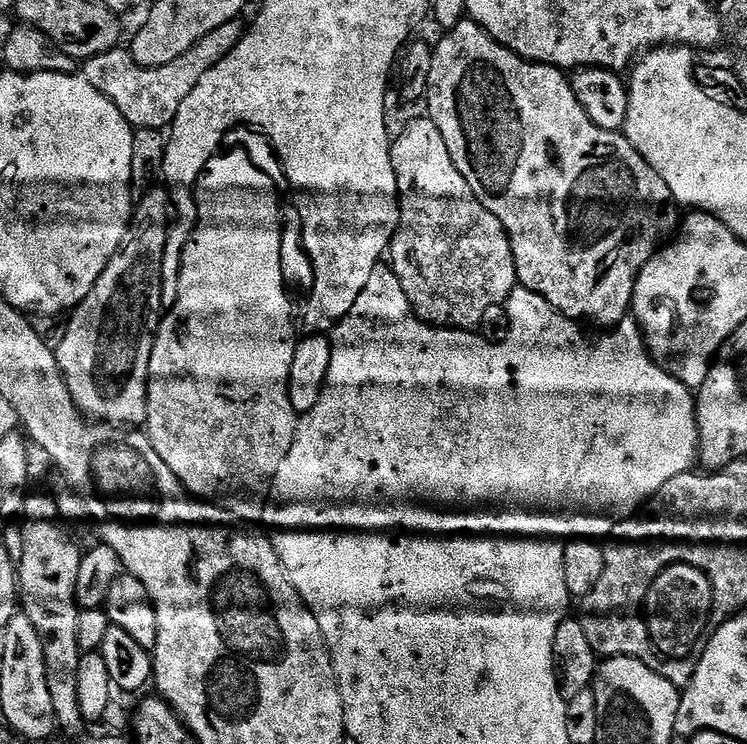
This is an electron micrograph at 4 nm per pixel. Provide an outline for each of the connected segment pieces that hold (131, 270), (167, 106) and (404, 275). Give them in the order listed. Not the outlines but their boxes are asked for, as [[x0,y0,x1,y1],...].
[[54,187,170,426],[82,19,246,130],[390,118,517,330]]

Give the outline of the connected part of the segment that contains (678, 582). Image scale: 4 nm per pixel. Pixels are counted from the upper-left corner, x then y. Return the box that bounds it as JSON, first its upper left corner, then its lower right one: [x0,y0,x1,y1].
[644,564,712,660]

